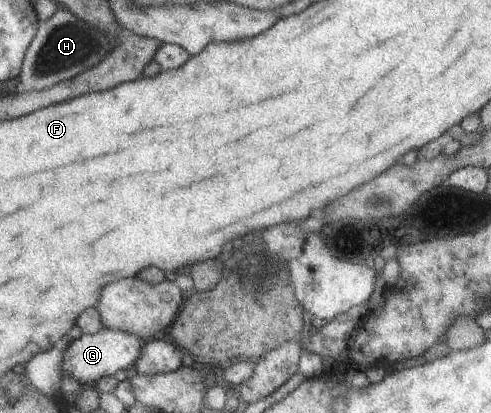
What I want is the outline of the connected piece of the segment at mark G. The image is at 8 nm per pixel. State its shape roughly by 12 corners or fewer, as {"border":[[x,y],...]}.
{"border":[[103,327],[63,354],[63,374],[92,387],[140,358],[140,336]]}

